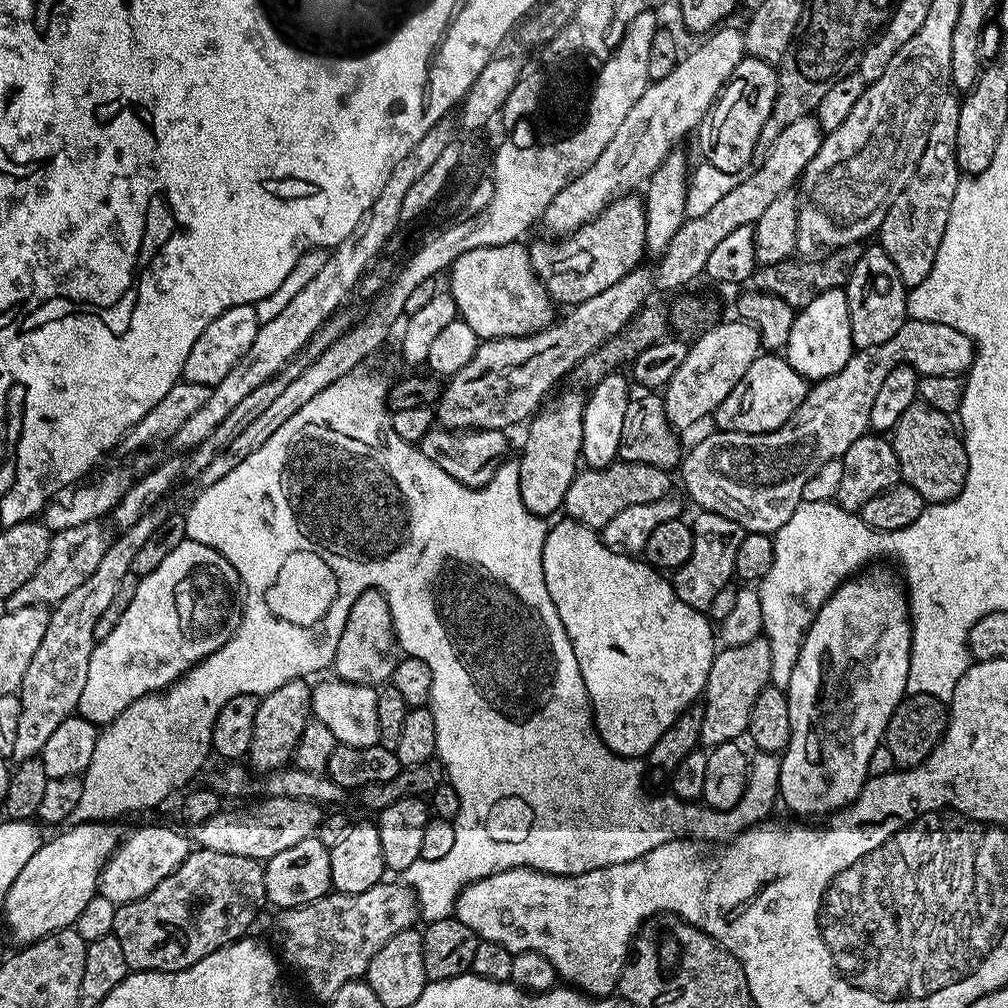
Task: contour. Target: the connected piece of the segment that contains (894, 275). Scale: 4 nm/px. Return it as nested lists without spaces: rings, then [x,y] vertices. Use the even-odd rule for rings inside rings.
[[[879,246],[863,249],[849,275],[846,291],[853,349],[877,348],[882,346],[882,342],[890,342],[890,338],[902,330],[904,321],[909,319],[908,292],[902,278],[898,278],[898,270],[894,270],[894,262],[890,262],[884,249]]]

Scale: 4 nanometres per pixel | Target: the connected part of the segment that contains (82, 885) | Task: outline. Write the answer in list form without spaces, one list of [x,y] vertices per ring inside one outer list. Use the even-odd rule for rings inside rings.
[[[93,820],[90,824],[73,823],[68,826],[72,828],[65,827],[60,830],[65,830],[65,832],[58,833],[53,840],[45,839],[41,843],[34,858],[30,858],[30,862],[26,862],[26,866],[22,866],[18,878],[14,878],[10,890],[2,897],[4,924],[8,927],[9,934],[17,940],[17,945],[32,944],[36,940],[41,940],[46,934],[75,925],[78,914],[82,914],[86,902],[90,902],[90,898],[98,895],[100,871],[104,869],[104,863],[111,858],[113,850],[122,839],[120,826],[119,823],[103,820]]]

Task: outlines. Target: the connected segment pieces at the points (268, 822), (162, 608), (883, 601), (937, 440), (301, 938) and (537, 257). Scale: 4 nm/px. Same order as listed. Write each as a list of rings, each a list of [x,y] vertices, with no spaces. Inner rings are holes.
[[[268,796],[253,808],[244,808],[241,812],[222,810],[214,814],[214,818],[206,818],[206,822],[191,825],[190,839],[196,848],[222,850],[222,854],[238,854],[266,862],[274,858],[274,854],[313,835],[325,815],[325,809],[313,800]]]
[[[185,538],[181,544],[174,546],[174,550],[170,550],[167,558],[162,558],[162,566],[158,566],[158,570],[139,579],[134,600],[126,607],[114,630],[106,638],[96,641],[90,654],[90,670],[86,670],[86,686],[82,686],[82,698],[78,698],[76,712],[97,726],[118,718],[118,714],[122,714],[126,706],[138,702],[138,698],[163,692],[175,684],[194,665],[217,652],[233,636],[242,619],[240,575],[231,562],[210,544]]]
[[[872,572],[869,576],[857,574],[844,583],[839,584],[830,594],[830,598],[818,610],[814,622],[804,634],[804,641],[798,654],[798,662],[794,662],[794,670],[790,674],[790,682],[786,689],[788,693],[788,705],[790,706],[790,742],[785,746],[780,762],[780,779],[778,781],[778,796],[784,804],[793,812],[796,818],[812,818],[808,816],[824,816],[835,814],[842,808],[854,803],[860,796],[860,792],[869,779],[868,767],[870,766],[870,754],[882,743],[884,731],[894,714],[894,710],[904,699],[908,692],[908,671],[910,670],[910,654],[912,653],[912,625],[908,610],[908,597],[901,581],[896,580],[888,572]]]
[[[923,402],[912,404],[910,410],[906,410],[902,418],[898,418],[890,439],[898,458],[901,481],[914,486],[914,490],[922,494],[925,502],[945,504],[962,490],[968,473],[968,455],[961,433],[949,413],[934,410],[934,406]]]
[[[381,882],[370,886],[370,890],[362,890],[362,894],[350,894],[331,891],[327,896],[318,898],[318,902],[310,902],[306,906],[285,908],[279,913],[276,928],[280,931],[279,955],[283,963],[288,964],[304,979],[304,984],[321,1002],[327,1002],[338,994],[338,990],[346,982],[361,979],[370,966],[370,958],[394,938],[394,934],[402,934],[402,930],[413,927],[418,920],[416,896],[411,888],[403,882],[388,884]]]
[[[639,195],[620,196],[579,230],[552,242],[556,244],[531,245],[532,268],[553,301],[563,306],[581,304],[634,271],[646,256],[646,216],[645,201]]]

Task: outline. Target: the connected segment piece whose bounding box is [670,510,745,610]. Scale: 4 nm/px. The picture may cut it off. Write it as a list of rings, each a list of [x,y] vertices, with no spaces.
[[[705,512],[695,513],[696,520],[691,521],[694,534],[694,550],[690,550],[690,558],[675,572],[671,573],[672,589],[676,592],[676,599],[686,606],[706,610],[714,602],[718,590],[729,587],[736,575],[734,557],[738,554],[738,546],[744,537],[744,528],[730,518],[722,518],[722,514]]]

